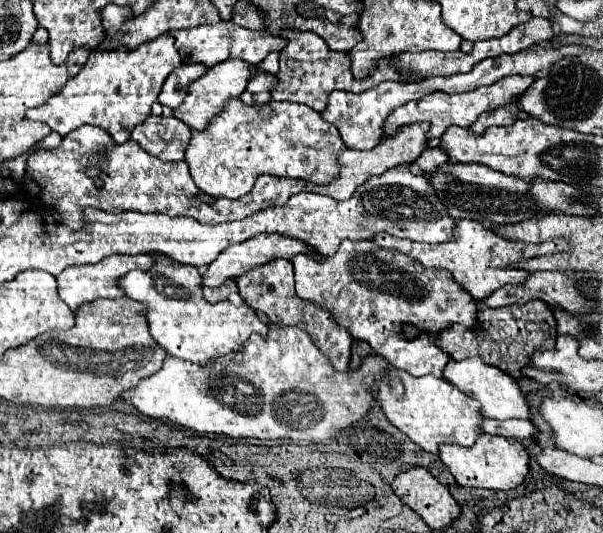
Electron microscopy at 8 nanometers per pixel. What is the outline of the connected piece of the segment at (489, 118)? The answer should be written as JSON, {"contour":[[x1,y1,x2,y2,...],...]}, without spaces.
{"contour":[[513,100,513,102,507,104,507,106,501,106,501,108,497,108,497,110,493,110,493,112,481,114,479,120,471,126,471,130,473,130,475,134,481,134,481,132,485,132,485,130,491,128,491,126,509,126,509,124,515,122,513,116,515,116,517,112,519,112,519,108,517,108,517,102]]}

